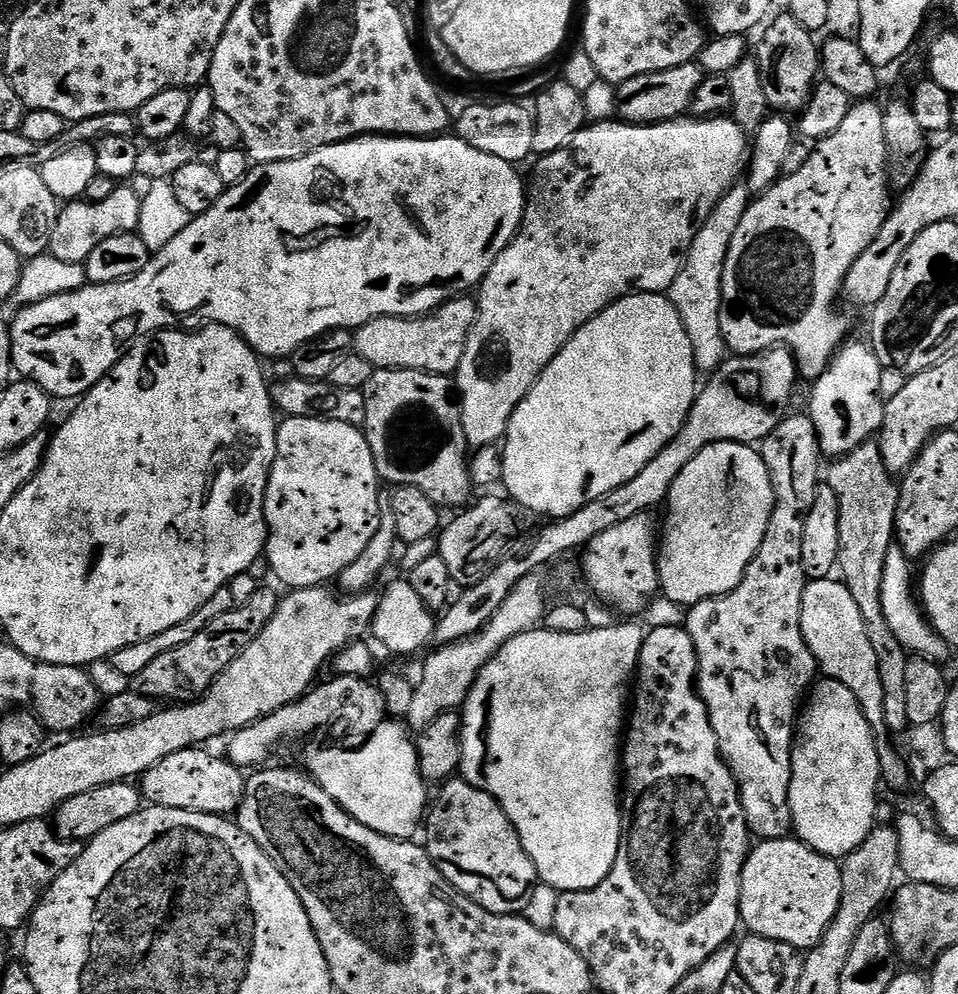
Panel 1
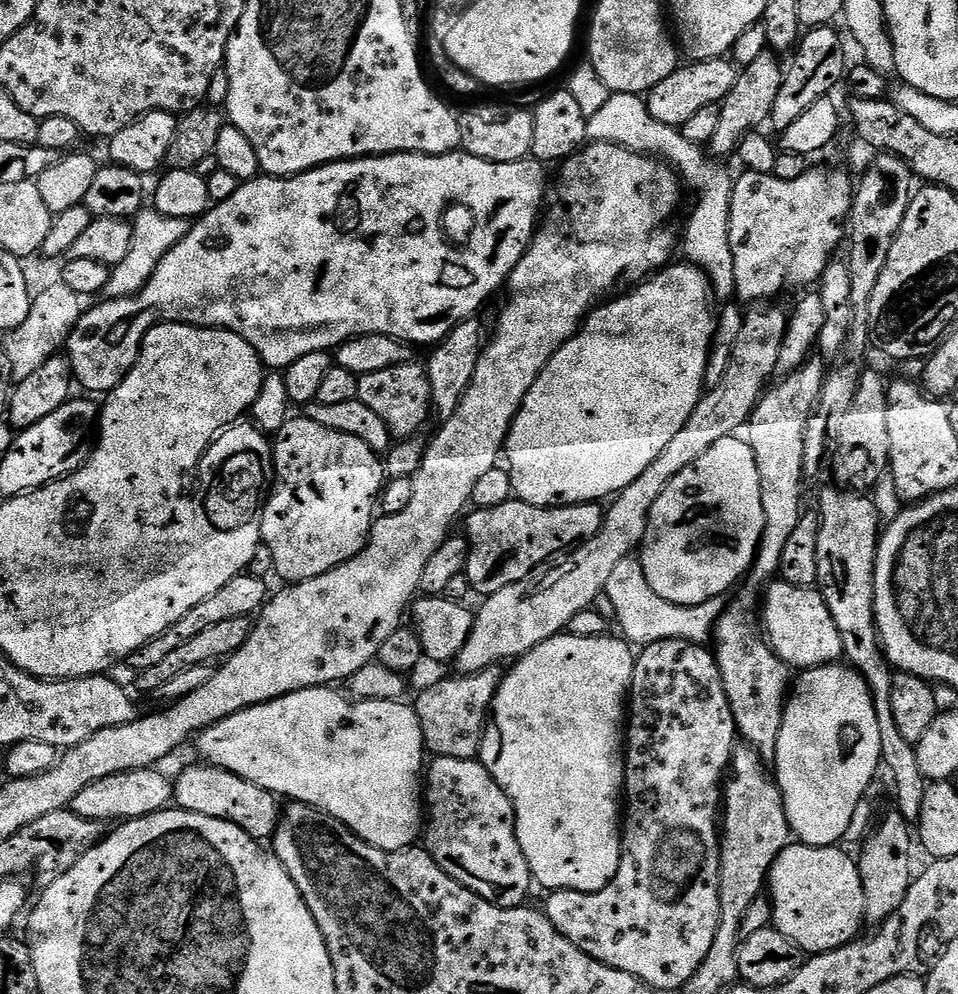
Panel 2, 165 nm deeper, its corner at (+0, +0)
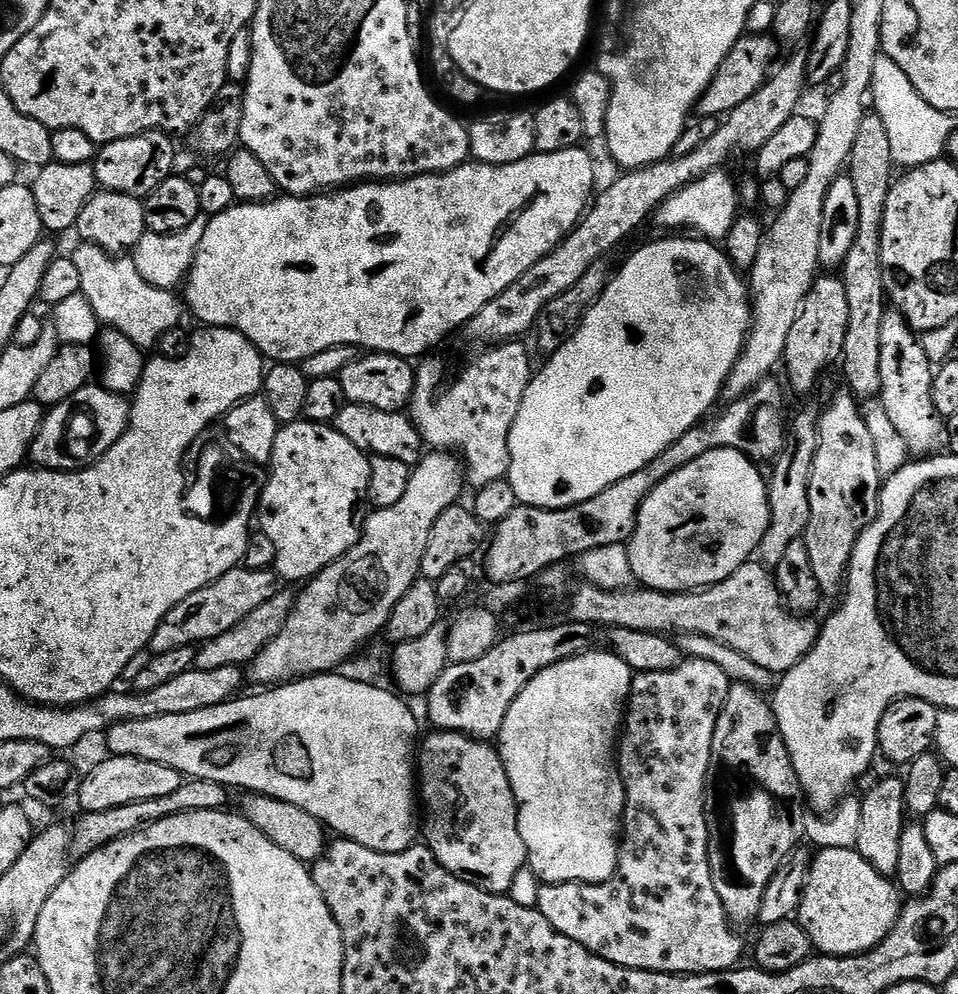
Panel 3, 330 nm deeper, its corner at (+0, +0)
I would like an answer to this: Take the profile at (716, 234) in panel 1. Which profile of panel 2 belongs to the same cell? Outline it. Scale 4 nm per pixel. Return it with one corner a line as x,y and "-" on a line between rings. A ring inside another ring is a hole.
611,93
601,109
588,117
587,136
592,142
606,141
634,152
642,152
645,156
663,158
673,169
678,170
687,187
689,184
696,188
696,206
688,216
684,236
682,232
683,259
707,274
708,281
712,284
712,295
717,301
733,299
736,296
734,250
730,250
733,173
728,173
720,165
723,163
719,159
709,155
705,145
690,142
690,138
683,136
678,128
658,123
641,95

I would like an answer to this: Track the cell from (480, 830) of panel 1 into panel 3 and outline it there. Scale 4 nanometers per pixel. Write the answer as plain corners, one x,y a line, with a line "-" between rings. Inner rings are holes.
439,730
429,731
429,736
423,737
418,748
418,796
422,801
422,840
428,849
438,858
438,862
447,872
478,886
487,892
497,894
511,893
512,883
518,873
525,871
528,862
528,851
526,842
522,842
522,834
518,830
517,802
512,793
510,778
504,769
504,763
499,751
491,743
483,740
473,740
470,736
464,736
461,732
442,732

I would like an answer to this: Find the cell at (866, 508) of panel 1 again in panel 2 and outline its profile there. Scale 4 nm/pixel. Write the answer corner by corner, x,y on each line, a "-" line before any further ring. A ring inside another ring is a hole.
861,371
858,390
854,394
854,402
842,421
842,431
838,437
838,450
834,461
835,483
840,486
851,486
863,489
863,484
875,485
889,471
892,455
890,454
890,429
888,421
888,386
889,381
883,380
876,372

